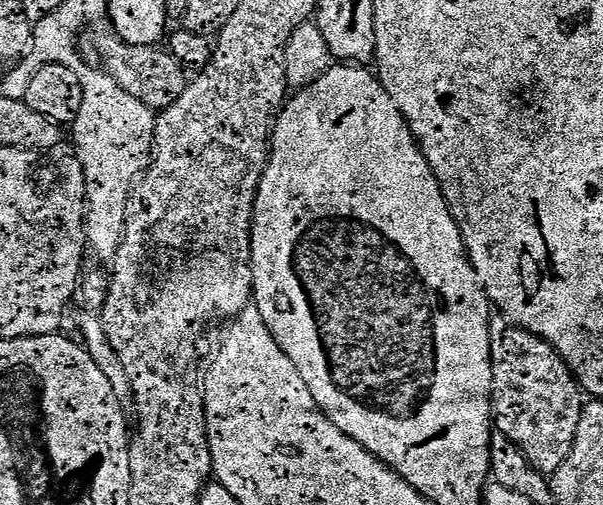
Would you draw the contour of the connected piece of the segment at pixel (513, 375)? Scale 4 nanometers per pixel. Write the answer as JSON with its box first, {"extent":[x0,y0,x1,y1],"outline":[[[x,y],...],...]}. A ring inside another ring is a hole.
{"extent":[489,316,583,476],"outline":[[[504,316],[489,320],[489,359],[493,369],[493,416],[496,432],[502,433],[518,445],[523,456],[546,476],[552,476],[563,464],[573,447],[583,409],[583,391],[569,365],[557,355],[557,349],[537,334],[512,325]]]}

